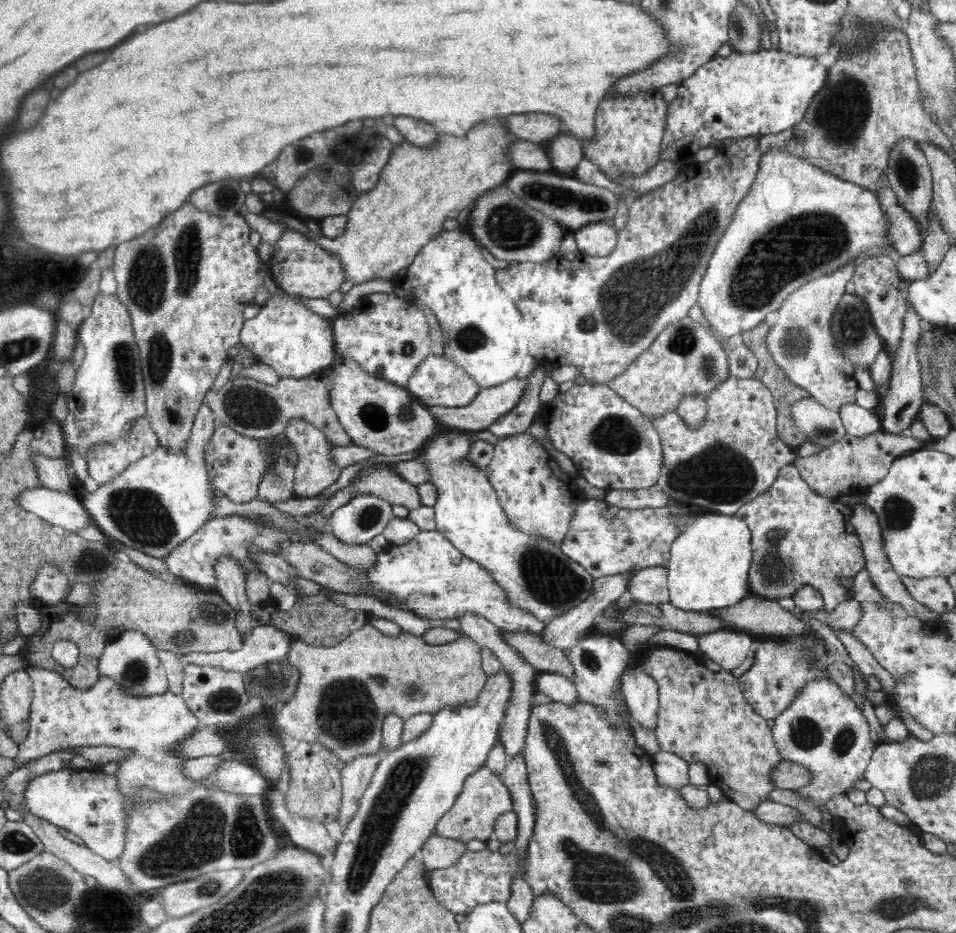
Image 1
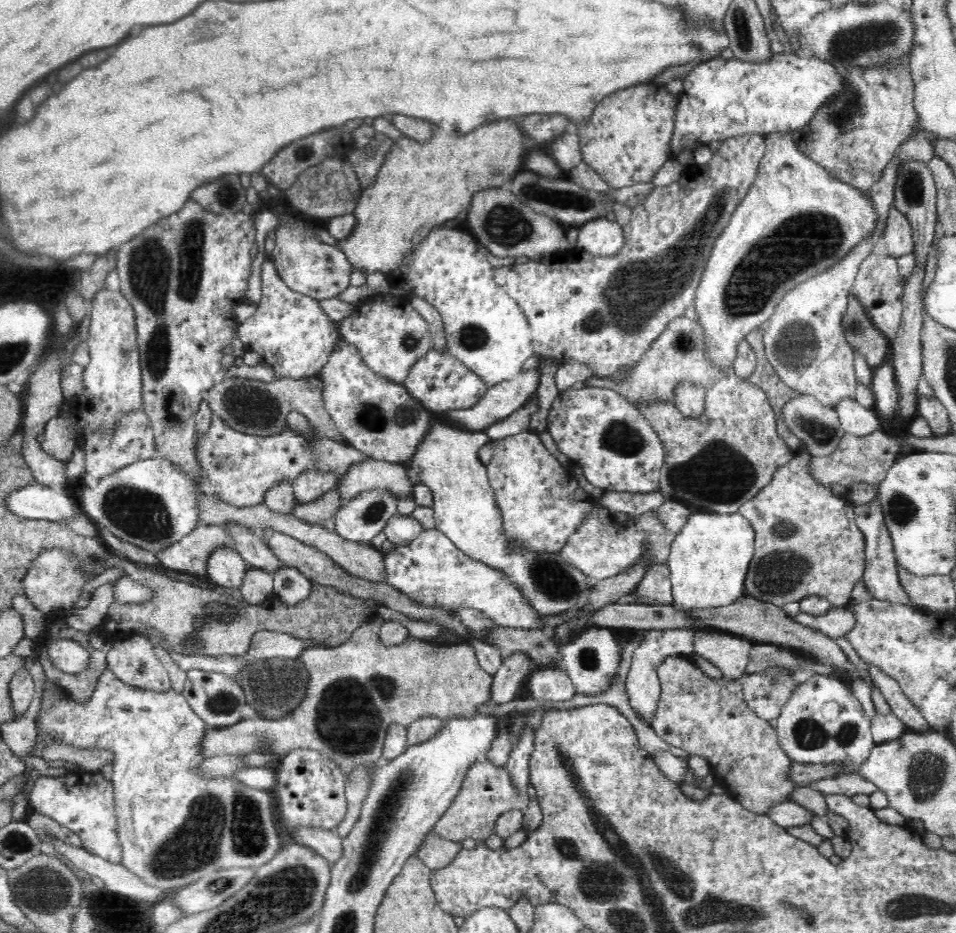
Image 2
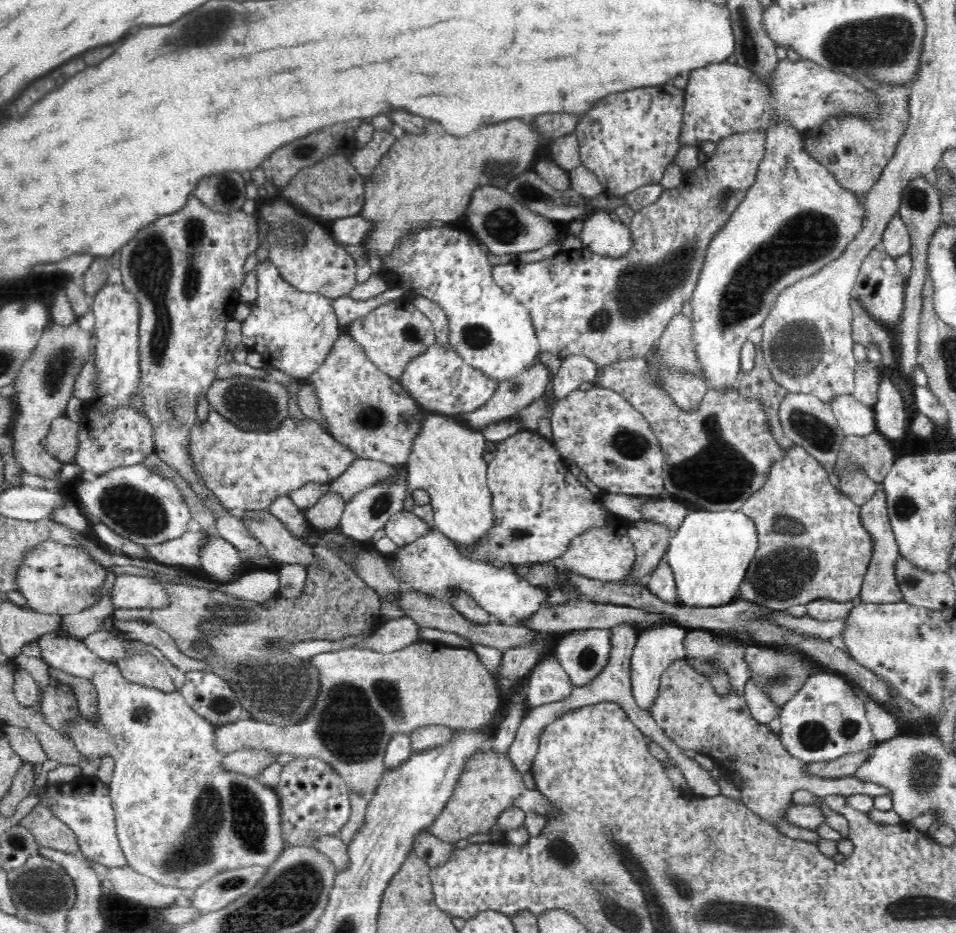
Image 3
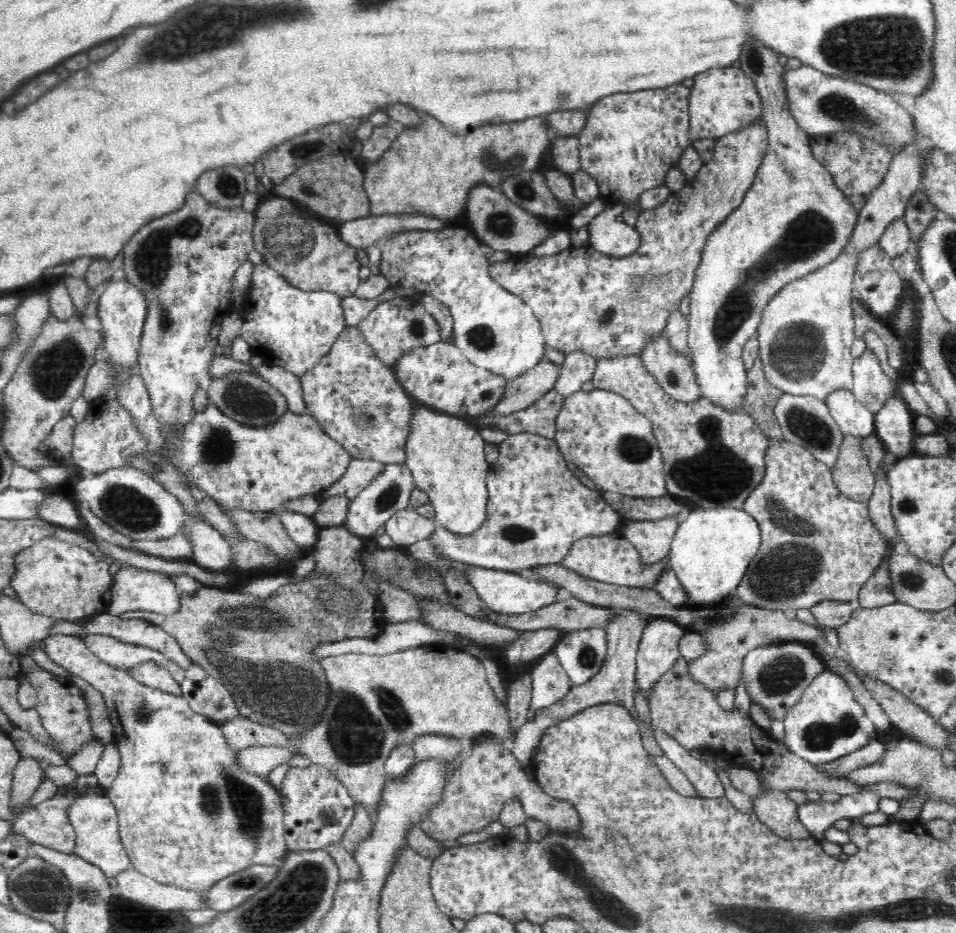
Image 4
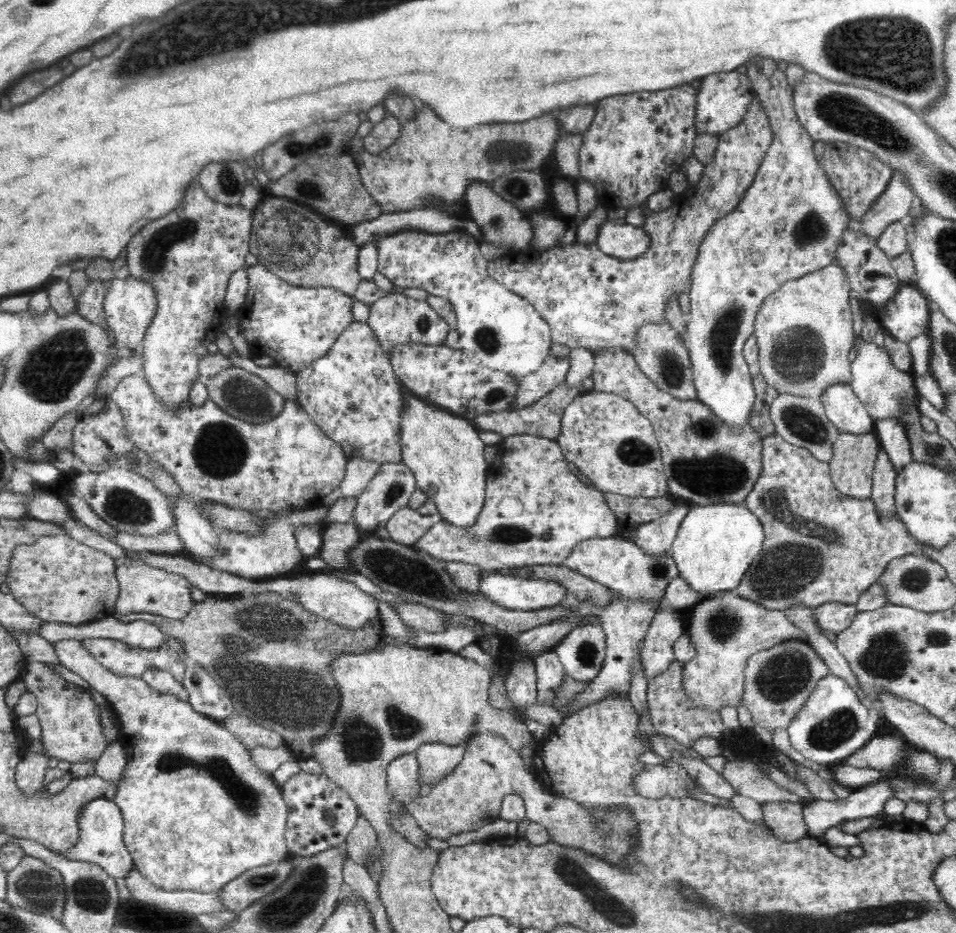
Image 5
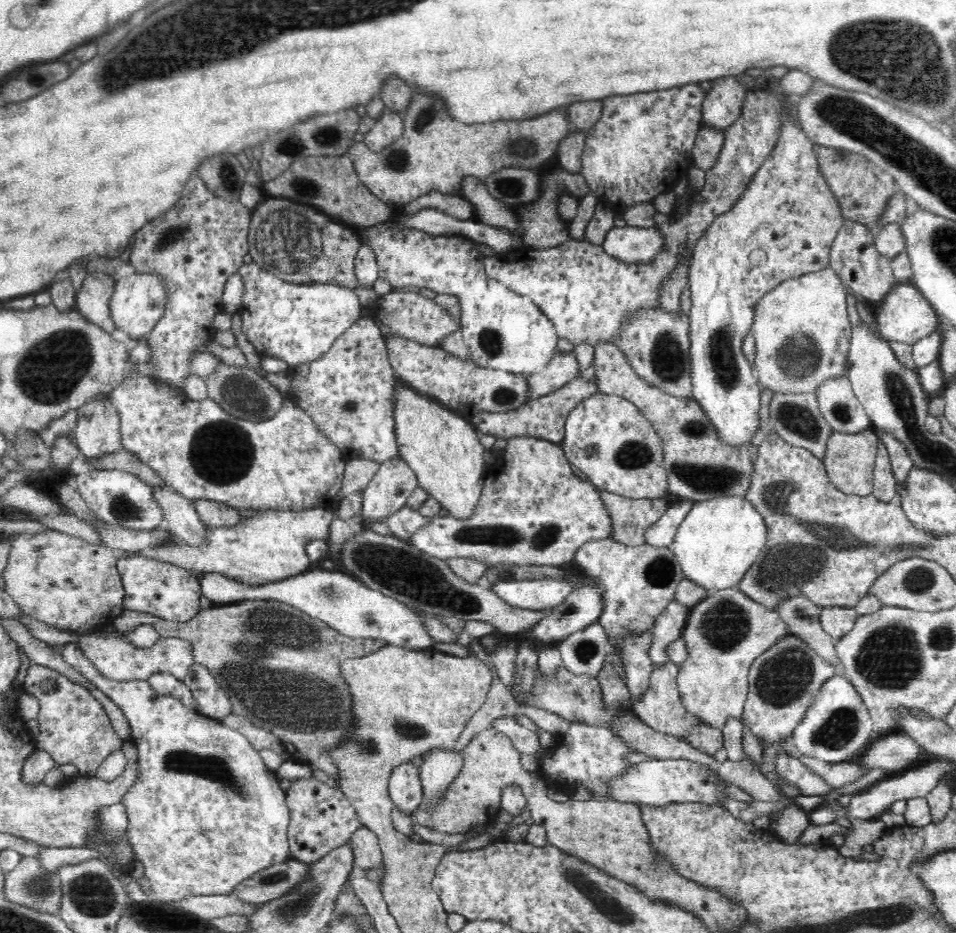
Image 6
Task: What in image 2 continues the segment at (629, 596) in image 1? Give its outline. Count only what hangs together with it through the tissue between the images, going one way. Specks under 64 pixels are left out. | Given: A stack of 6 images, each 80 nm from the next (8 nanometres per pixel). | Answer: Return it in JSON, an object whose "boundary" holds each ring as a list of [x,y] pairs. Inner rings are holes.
{"boundary":[[[650,565],[647,574],[640,579],[636,585],[635,594],[622,596],[619,604],[633,604],[641,601],[646,604],[672,605],[672,583],[670,580],[670,570],[667,565]]]}

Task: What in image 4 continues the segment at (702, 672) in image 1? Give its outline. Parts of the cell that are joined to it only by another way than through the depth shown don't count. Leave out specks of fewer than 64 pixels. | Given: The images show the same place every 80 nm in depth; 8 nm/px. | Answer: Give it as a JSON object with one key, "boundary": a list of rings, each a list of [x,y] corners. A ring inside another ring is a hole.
{"boundary":[[[680,658],[671,670],[660,677],[648,694],[648,701],[652,726],[670,735],[684,748],[688,750],[705,748],[706,755],[721,756],[729,766],[749,768],[759,776],[765,791],[761,795],[751,796],[754,798],[753,813],[780,838],[798,840],[811,836],[810,831],[797,819],[798,805],[786,795],[788,790],[817,791],[820,794],[830,792],[841,796],[850,796],[854,792],[867,790],[879,794],[882,798],[894,798],[900,802],[915,795],[913,790],[895,782],[858,785],[845,778],[846,774],[850,774],[852,770],[878,762],[886,752],[888,743],[872,738],[866,746],[845,757],[837,758],[836,761],[830,761],[824,765],[813,765],[797,754],[791,753],[786,745],[778,743],[767,731],[760,729],[735,704],[731,709],[722,708],[710,689],[706,689],[706,686],[690,677],[688,662],[684,658]],[[818,770],[831,774],[831,777],[826,777]]]}

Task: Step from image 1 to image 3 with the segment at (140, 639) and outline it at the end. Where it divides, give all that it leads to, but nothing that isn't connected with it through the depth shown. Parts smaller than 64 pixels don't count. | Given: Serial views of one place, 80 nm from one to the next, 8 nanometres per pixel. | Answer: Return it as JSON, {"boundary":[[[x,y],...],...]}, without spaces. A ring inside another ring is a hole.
{"boundary":[[[134,653],[124,660],[114,660],[120,674],[128,681],[149,686],[162,692],[174,692],[177,687],[164,666],[150,653]]]}

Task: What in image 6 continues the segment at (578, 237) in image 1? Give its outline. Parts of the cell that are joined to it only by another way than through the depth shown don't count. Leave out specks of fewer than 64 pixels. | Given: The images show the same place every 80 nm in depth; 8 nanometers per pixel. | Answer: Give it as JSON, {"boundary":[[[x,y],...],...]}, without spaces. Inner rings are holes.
{"boundary":[[[614,226],[608,230],[601,245],[613,260],[647,263],[663,249],[663,236],[653,227]]]}

